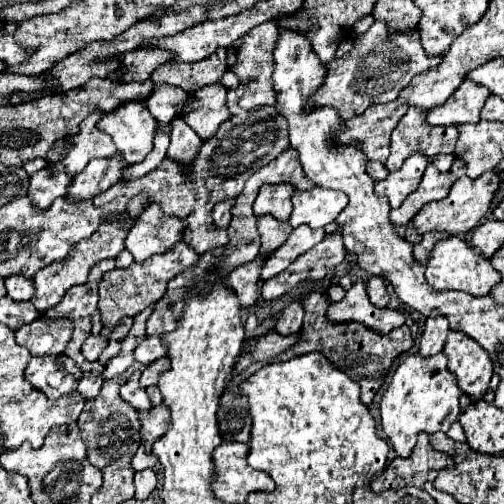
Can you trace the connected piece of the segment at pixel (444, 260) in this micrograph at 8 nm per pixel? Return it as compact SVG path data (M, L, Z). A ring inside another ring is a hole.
M452 236L448 240L440 240L434 246L426 266L426 280L436 290L464 290L472 296L486 296L500 282L500 274L476 248L468 246L462 238Z

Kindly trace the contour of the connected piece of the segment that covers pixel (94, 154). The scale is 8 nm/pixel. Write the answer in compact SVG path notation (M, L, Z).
M102 112L88 116L80 124L80 132L76 136L68 136L70 148L62 164L66 166L68 174L78 174L86 168L92 158L108 158L116 152L112 138L100 130L96 130L96 122L102 118Z

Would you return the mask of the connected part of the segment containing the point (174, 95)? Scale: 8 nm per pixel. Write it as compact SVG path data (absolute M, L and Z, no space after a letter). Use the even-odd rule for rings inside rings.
M154 86L150 98L144 100L154 118L166 128L176 114L182 112L188 94L176 86Z

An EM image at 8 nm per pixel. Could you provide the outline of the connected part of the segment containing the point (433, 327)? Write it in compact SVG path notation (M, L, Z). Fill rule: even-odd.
M434 314L426 320L426 330L420 338L420 356L434 356L440 354L446 342L444 334L444 316L442 314Z

